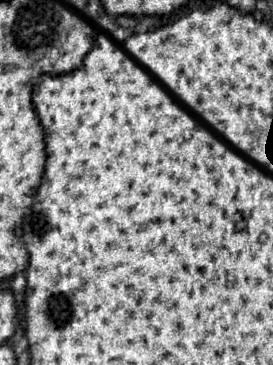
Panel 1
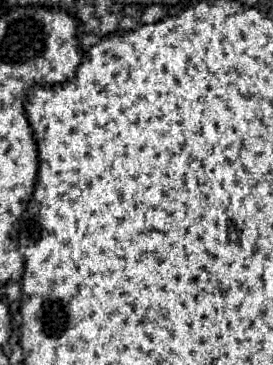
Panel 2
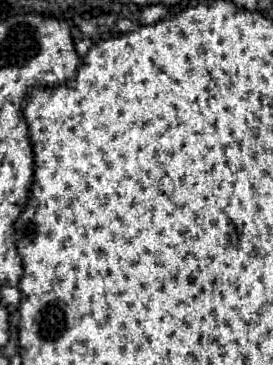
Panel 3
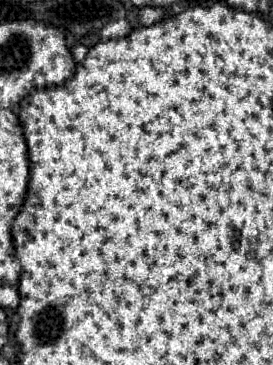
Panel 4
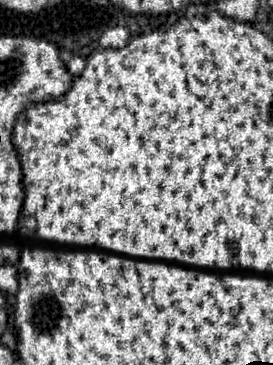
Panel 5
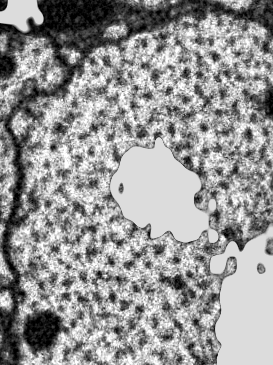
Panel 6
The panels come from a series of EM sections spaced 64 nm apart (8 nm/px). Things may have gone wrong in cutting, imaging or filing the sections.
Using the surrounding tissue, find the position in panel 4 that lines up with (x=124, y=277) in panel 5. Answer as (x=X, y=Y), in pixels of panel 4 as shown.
(x=123, y=288)

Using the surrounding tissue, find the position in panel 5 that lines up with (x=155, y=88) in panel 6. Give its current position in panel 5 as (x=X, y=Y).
(x=154, y=97)

